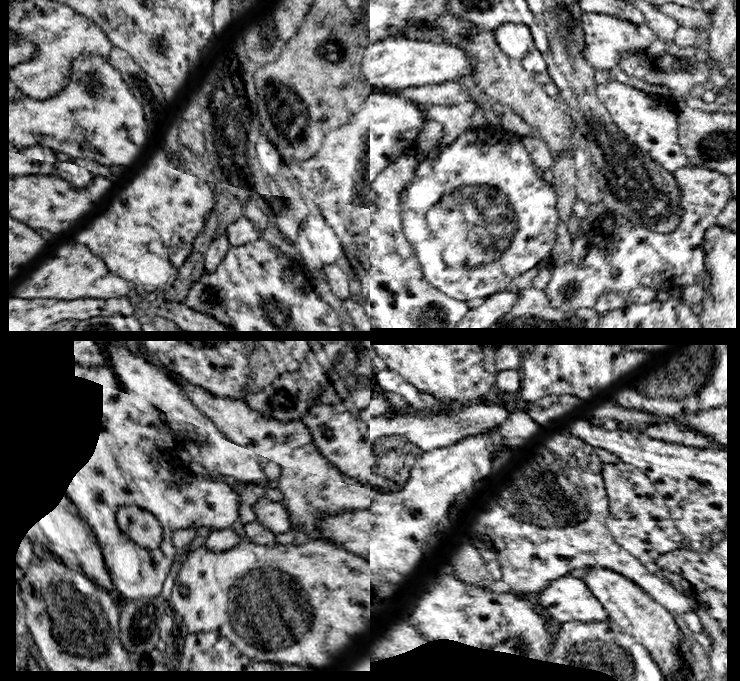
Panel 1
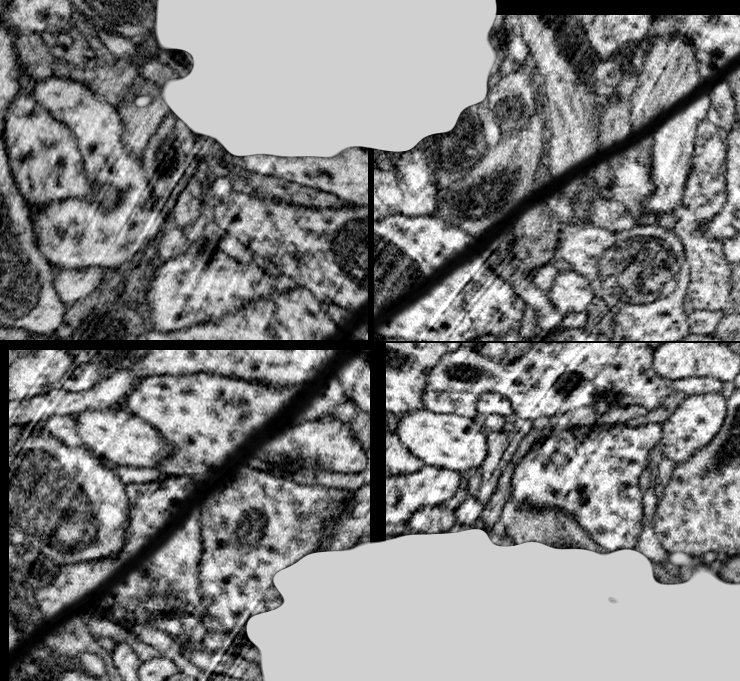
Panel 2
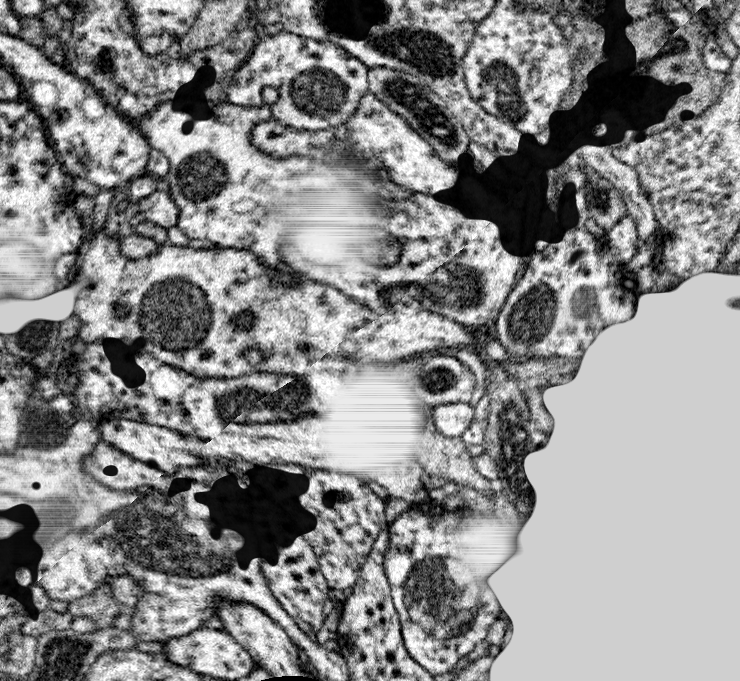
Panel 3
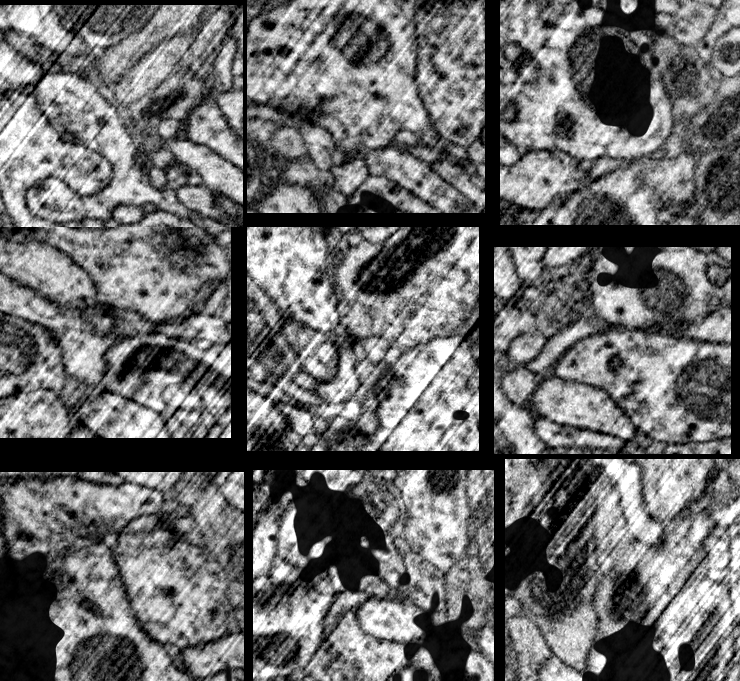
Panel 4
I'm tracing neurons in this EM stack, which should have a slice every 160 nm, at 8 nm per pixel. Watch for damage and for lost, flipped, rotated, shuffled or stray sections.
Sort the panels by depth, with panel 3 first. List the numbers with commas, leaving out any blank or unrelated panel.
3, 1, 4, 2

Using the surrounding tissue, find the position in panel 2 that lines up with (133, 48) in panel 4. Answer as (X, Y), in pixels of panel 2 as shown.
(148, 55)

